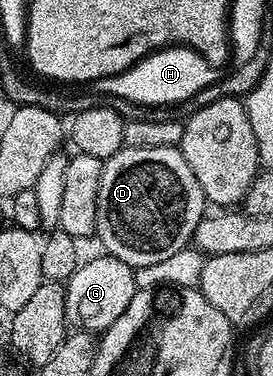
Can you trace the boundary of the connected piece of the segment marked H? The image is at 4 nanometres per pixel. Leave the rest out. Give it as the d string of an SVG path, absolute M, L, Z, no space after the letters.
M165 47L141 58L121 74L98 78L91 84L91 90L98 96L109 94L143 106L177 106L205 88L203 78L197 78L197 72L201 72L197 57L199 54L189 47Z

